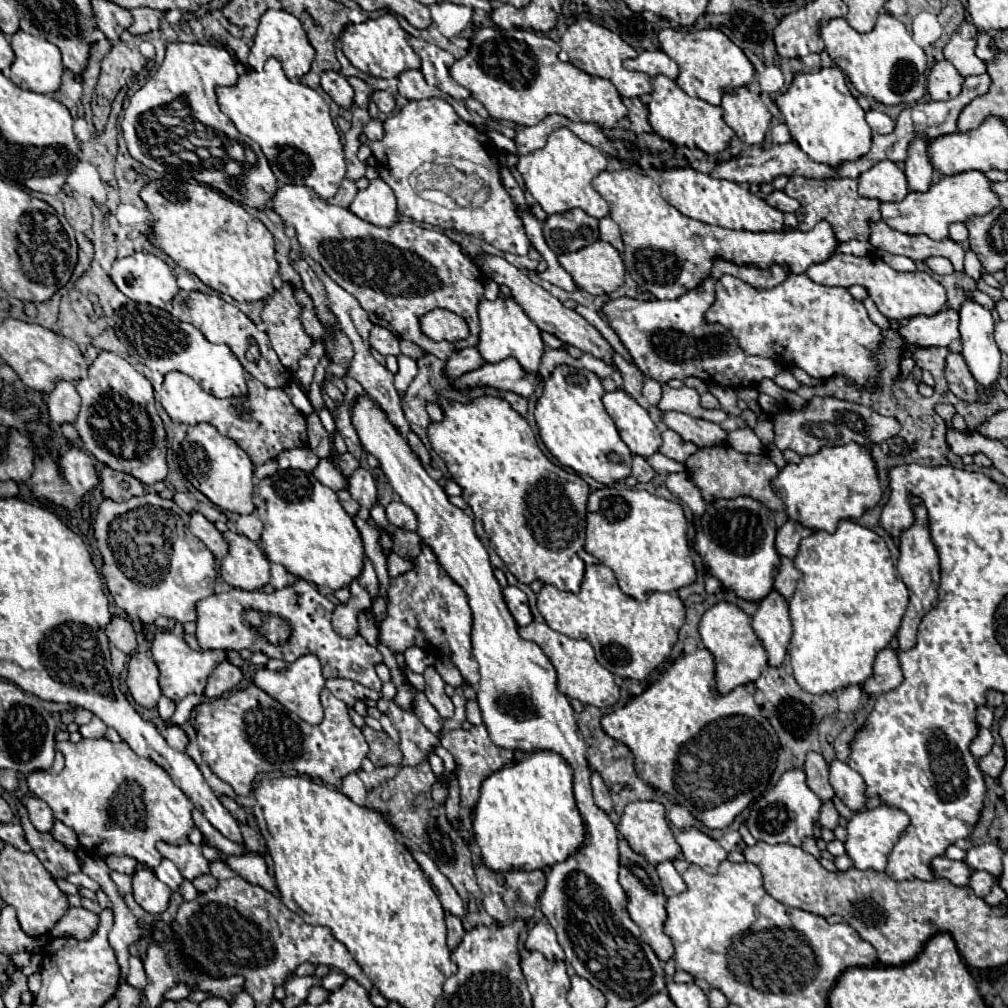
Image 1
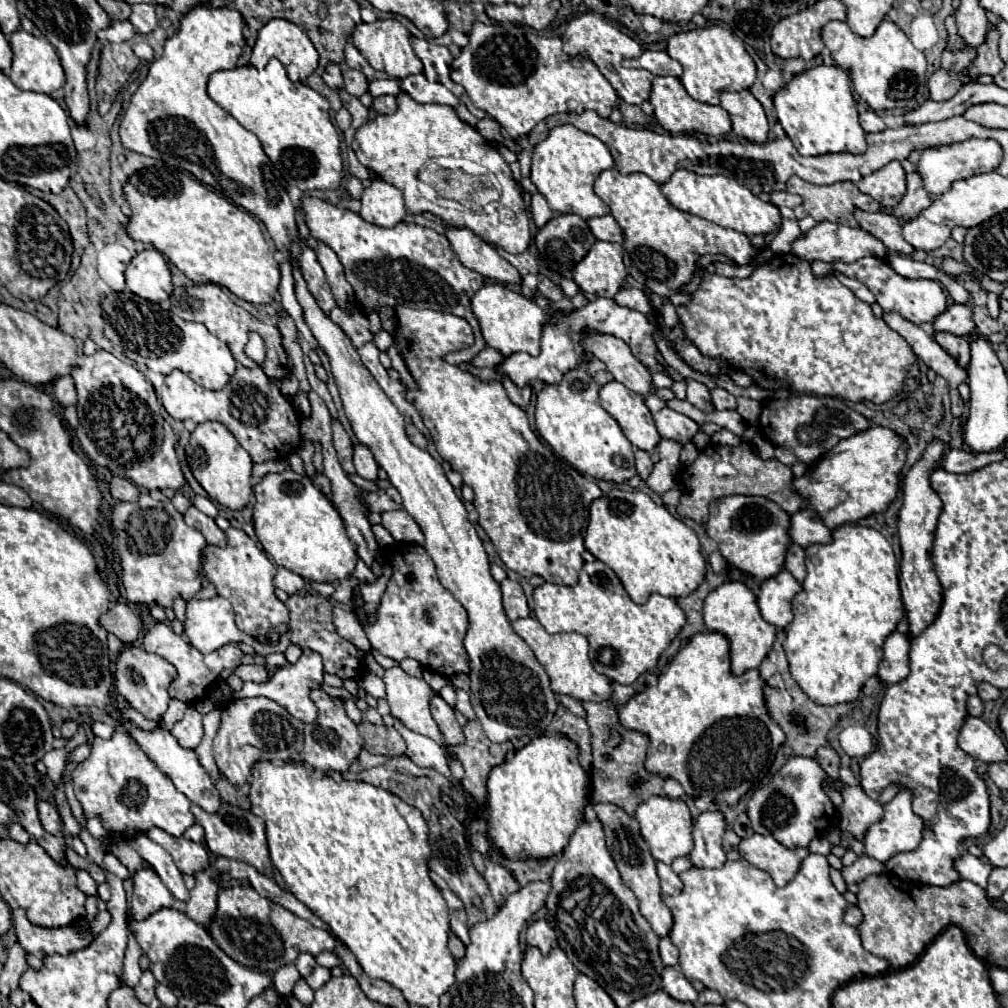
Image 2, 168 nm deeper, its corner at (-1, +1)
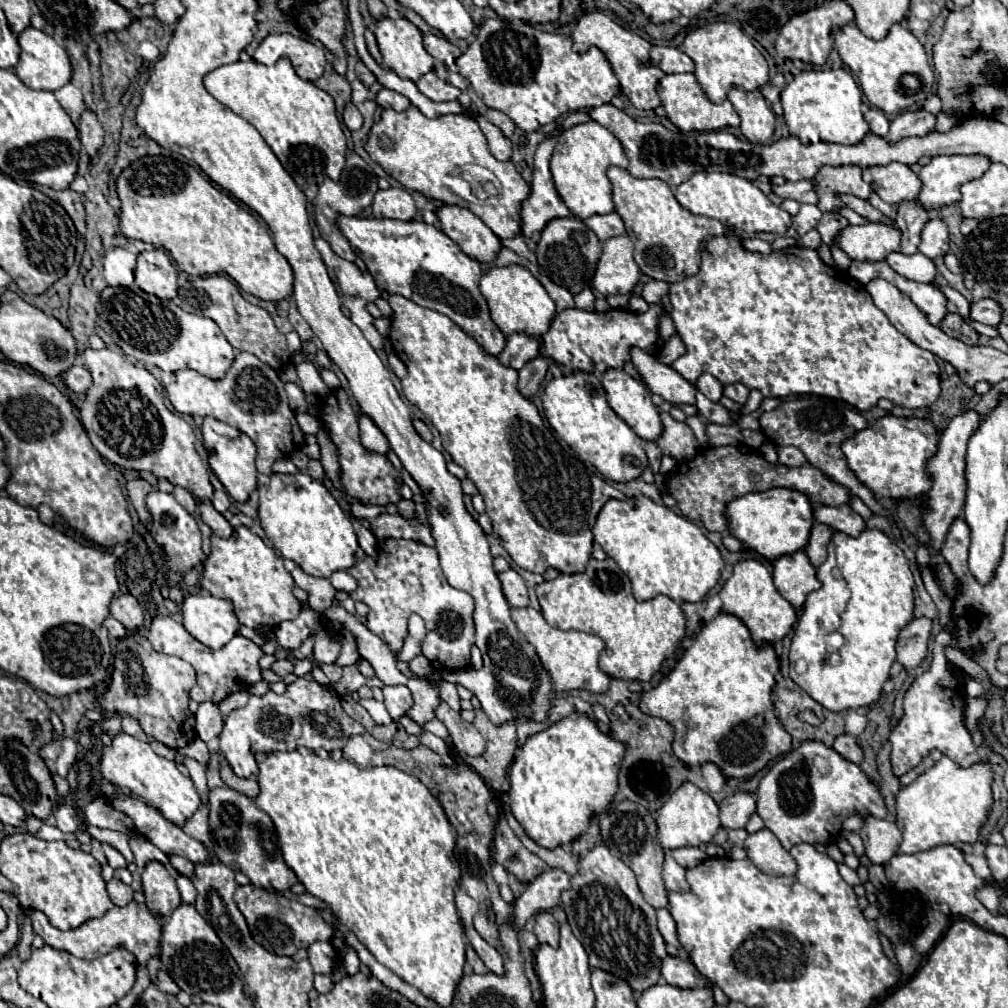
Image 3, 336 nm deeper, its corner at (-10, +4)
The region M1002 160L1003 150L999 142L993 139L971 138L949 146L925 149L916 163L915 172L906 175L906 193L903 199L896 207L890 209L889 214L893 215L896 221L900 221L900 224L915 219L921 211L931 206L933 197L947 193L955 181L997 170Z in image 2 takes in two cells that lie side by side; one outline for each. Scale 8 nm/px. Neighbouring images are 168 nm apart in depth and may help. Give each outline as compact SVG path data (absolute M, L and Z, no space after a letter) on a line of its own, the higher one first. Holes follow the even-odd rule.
M971 138L949 146L925 149L916 163L916 170L921 176L923 188L929 193L929 196L936 197L947 193L955 181L997 170L1002 160L1003 150L1001 150L999 142L993 139Z
M915 170L906 175L906 193L900 203L890 209L889 214L903 224L904 221L919 217L921 211L931 206L932 200L933 197L923 188L921 176Z

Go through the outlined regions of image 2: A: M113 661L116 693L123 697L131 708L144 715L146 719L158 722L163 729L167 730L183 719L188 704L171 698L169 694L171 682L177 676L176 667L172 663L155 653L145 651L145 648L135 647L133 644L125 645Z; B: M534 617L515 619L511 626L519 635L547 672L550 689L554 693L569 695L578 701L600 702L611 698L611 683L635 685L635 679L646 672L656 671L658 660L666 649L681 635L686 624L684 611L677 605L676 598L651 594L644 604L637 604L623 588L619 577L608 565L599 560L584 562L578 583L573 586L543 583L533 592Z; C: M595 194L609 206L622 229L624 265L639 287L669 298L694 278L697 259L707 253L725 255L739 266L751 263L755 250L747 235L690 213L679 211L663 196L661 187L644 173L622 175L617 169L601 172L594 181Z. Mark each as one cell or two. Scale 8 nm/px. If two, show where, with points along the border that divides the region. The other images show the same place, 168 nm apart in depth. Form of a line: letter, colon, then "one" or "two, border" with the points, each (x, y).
A: two, border (172, 698), (166, 710), (159, 722)
B: two, border (535, 617), (548, 632), (574, 631), (581, 634), (588, 641), (592, 666), (611, 682)
C: one

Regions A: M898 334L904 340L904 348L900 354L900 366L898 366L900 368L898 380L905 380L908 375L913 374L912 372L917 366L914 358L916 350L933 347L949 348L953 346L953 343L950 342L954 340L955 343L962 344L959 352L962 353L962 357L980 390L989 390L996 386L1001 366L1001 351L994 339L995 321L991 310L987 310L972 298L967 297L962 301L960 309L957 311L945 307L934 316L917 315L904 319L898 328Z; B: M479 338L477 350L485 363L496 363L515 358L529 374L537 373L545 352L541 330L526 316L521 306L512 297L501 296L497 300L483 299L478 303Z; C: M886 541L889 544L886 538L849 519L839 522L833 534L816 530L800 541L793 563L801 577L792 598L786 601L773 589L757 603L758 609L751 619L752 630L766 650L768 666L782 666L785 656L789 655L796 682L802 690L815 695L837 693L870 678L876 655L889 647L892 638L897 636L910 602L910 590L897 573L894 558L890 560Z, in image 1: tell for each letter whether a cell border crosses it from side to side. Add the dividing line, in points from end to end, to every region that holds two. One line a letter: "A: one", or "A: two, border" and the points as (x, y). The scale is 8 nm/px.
A: two, border (957, 311), (958, 327), (958, 342)
B: one
C: two, border (787, 601), (788, 615), (792, 627), (790, 641), (786, 648), (787, 654)

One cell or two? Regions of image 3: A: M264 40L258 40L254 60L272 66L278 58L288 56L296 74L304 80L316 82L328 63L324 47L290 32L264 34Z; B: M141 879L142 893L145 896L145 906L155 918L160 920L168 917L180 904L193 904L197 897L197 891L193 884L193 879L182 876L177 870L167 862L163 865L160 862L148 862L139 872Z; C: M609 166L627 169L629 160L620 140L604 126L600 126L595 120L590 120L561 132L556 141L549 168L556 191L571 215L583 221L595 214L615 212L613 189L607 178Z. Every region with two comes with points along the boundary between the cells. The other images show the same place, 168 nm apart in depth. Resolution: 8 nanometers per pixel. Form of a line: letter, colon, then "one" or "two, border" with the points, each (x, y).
A: one
B: two, border (165, 865), (174, 879), (182, 902)
C: one

